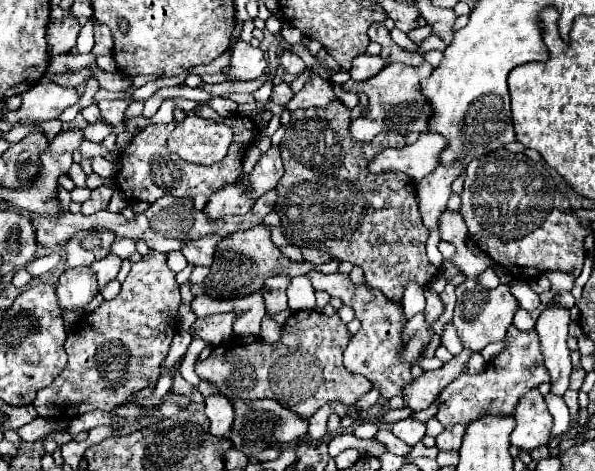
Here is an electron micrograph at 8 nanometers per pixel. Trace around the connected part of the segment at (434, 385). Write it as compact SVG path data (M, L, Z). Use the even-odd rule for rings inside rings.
M463 349L459 355L455 355L451 361L443 363L443 367L435 371L425 371L421 377L415 377L411 383L403 387L403 401L405 407L411 411L427 409L435 399L435 393L443 389L447 383L451 383L455 377L459 377L469 363L469 357L473 355L471 349Z

